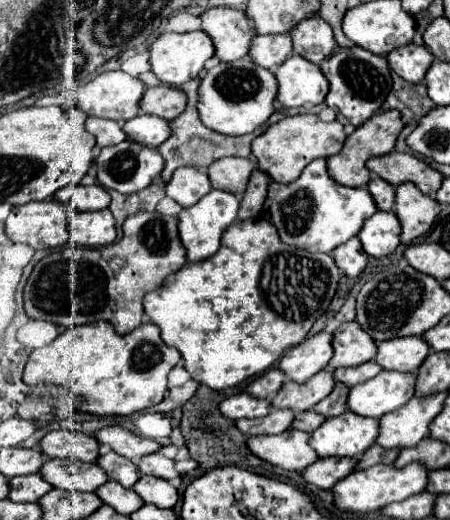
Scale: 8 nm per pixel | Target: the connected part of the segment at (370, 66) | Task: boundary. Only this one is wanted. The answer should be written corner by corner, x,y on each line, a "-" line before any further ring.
357,45
337,49
329,57
325,57
319,67
329,81
329,93
325,97
327,107
331,107
337,115
347,119
355,127
365,123
383,105
387,93
391,91
391,75
387,59
371,51
365,51

